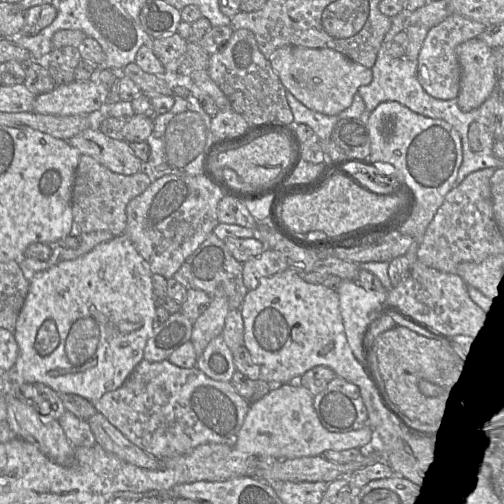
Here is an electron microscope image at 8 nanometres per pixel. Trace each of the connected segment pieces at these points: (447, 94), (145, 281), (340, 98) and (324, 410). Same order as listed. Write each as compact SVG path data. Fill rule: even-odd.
M452 14L440 24L429 29L418 57L418 80L429 95L441 100L458 97L461 86L461 68L456 48L461 43L478 37L486 27L481 22Z
M124 234L114 236L111 240L96 245L83 256L73 260L61 261L47 270L37 272L29 282L28 293L16 322L14 336L19 347L19 355L12 369L6 371L8 389L5 394L15 395L15 392L19 390L23 383L38 382L51 387L59 394L77 394L95 403L105 393L118 389L144 359L147 340L154 331L153 319L157 306L153 295L152 275L147 262Z
M283 46L278 48L269 60L287 90L309 109L325 115L337 115L347 109L352 104L358 88L370 84L373 80L372 69L329 48Z
M338 376L314 396L314 408L322 425L331 432L355 431L368 425L360 389Z

